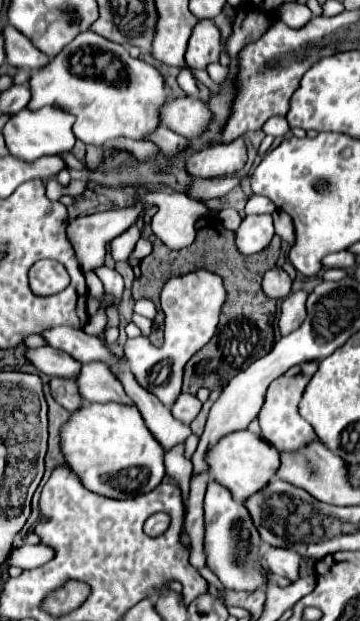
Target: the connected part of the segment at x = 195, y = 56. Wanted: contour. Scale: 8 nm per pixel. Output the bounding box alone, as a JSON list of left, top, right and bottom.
[185,20,221,70]

